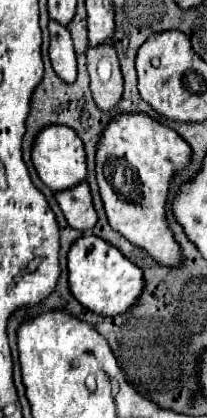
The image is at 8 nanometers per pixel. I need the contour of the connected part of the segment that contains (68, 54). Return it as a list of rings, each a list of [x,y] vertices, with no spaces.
[[[49,20],[49,58],[57,76],[65,82],[73,82],[77,76],[77,62],[73,52],[73,40],[67,26],[59,26],[59,22]]]

